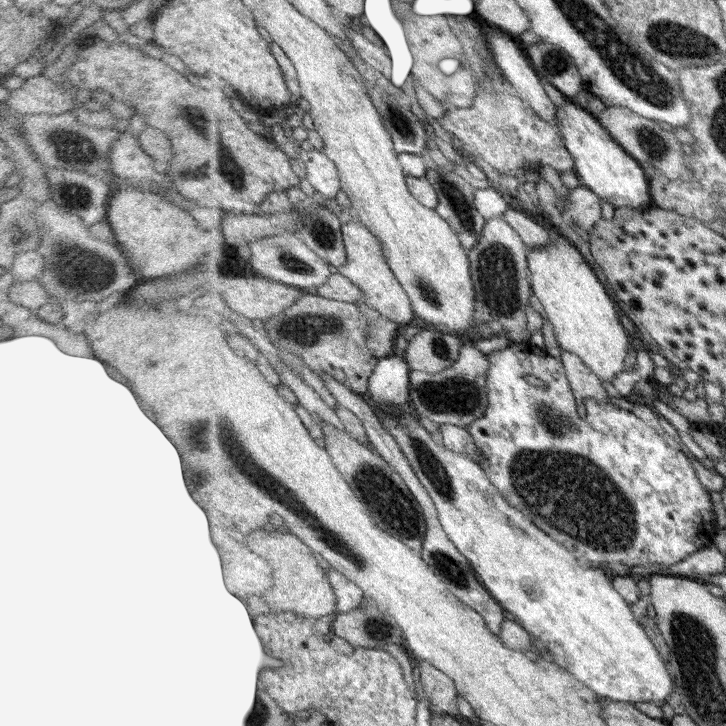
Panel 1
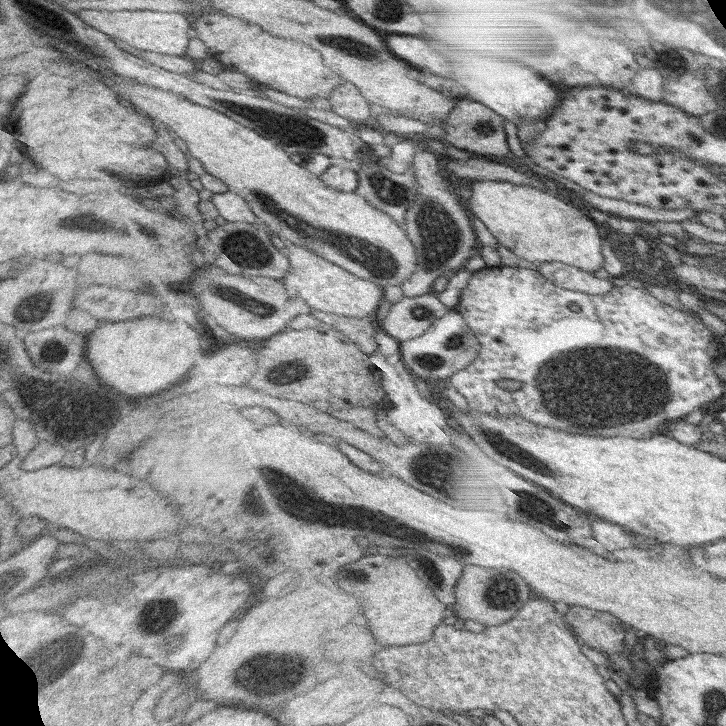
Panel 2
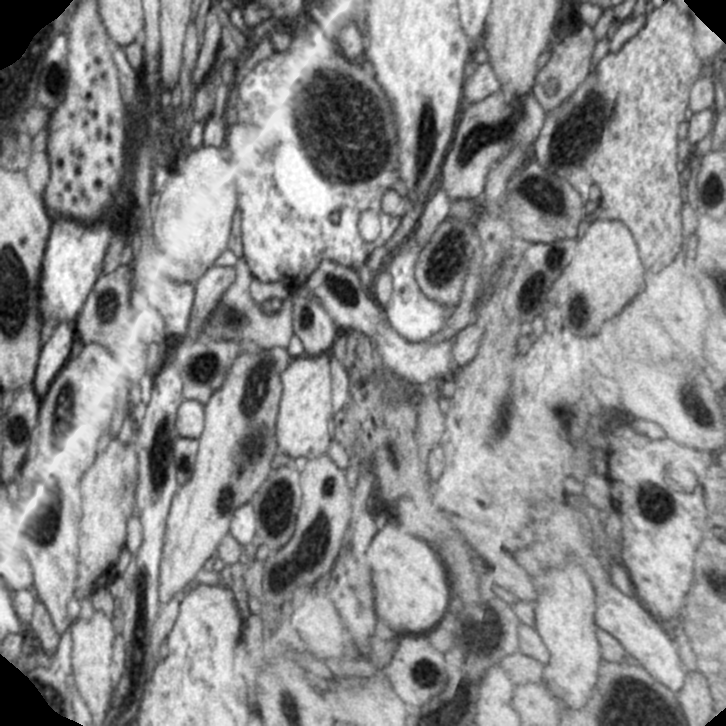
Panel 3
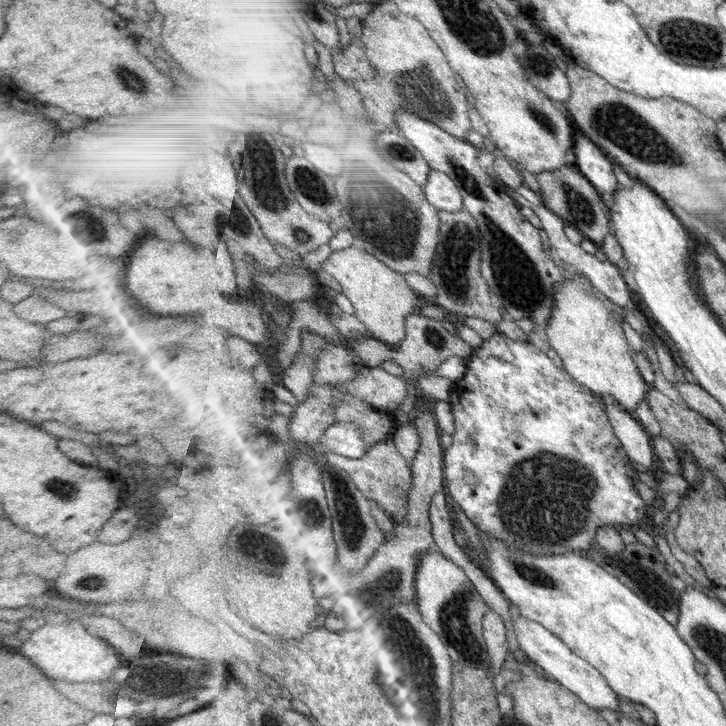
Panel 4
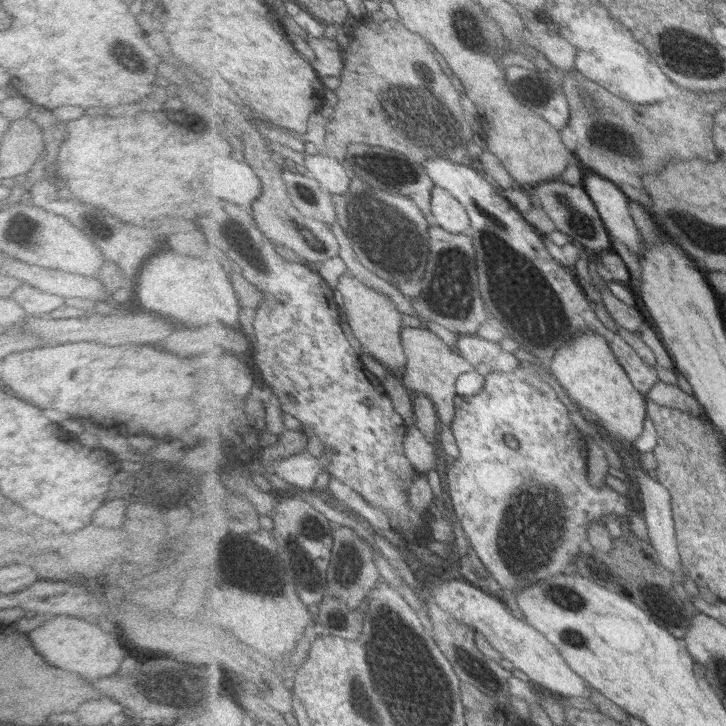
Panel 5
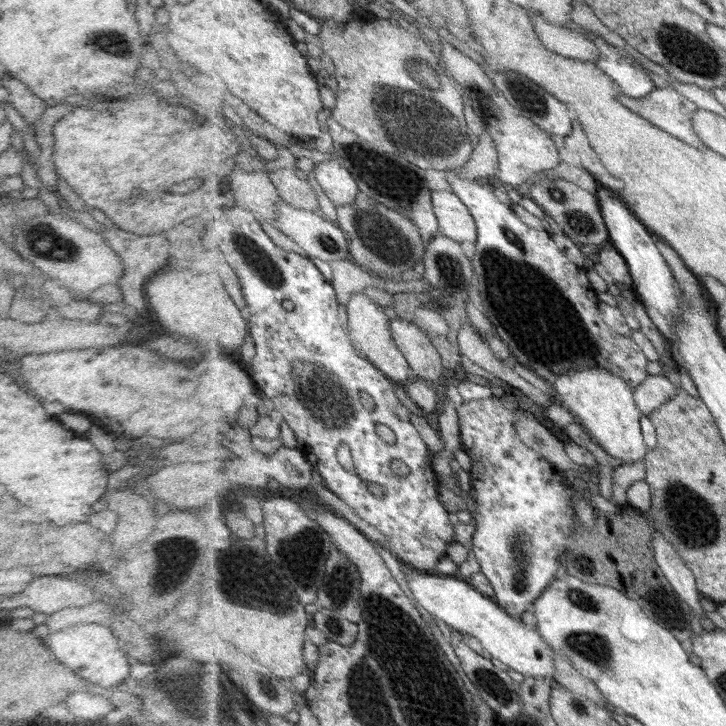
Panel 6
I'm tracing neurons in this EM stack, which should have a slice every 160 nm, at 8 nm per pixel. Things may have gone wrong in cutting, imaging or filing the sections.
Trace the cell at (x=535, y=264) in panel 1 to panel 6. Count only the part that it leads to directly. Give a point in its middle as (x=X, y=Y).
(x=607, y=405)

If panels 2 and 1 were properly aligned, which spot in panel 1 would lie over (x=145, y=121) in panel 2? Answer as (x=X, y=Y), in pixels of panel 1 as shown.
(x=282, y=57)

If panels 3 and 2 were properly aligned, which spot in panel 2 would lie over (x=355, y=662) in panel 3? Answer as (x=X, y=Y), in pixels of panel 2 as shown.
(x=88, y=293)

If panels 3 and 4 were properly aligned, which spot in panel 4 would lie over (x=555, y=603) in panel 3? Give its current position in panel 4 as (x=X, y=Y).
(x=49, y=353)

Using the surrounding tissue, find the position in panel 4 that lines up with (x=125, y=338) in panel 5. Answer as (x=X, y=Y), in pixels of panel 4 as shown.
(x=128, y=350)

